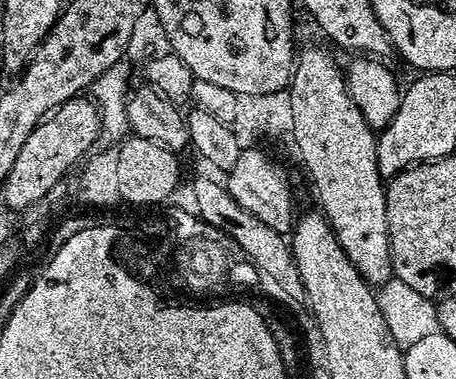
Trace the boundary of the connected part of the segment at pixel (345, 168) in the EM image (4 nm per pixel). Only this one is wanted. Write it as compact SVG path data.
M308 45L296 54L296 68L292 71L292 83L287 91L293 116L290 137L296 140L300 161L312 180L312 189L316 192L317 199L320 200L319 212L328 218L342 251L348 256L350 263L354 263L354 267L365 281L373 287L386 284L394 274L386 219L386 181L381 177L376 162L377 134L372 126L366 123L362 111L358 111L354 99L348 94L345 70L322 46Z

